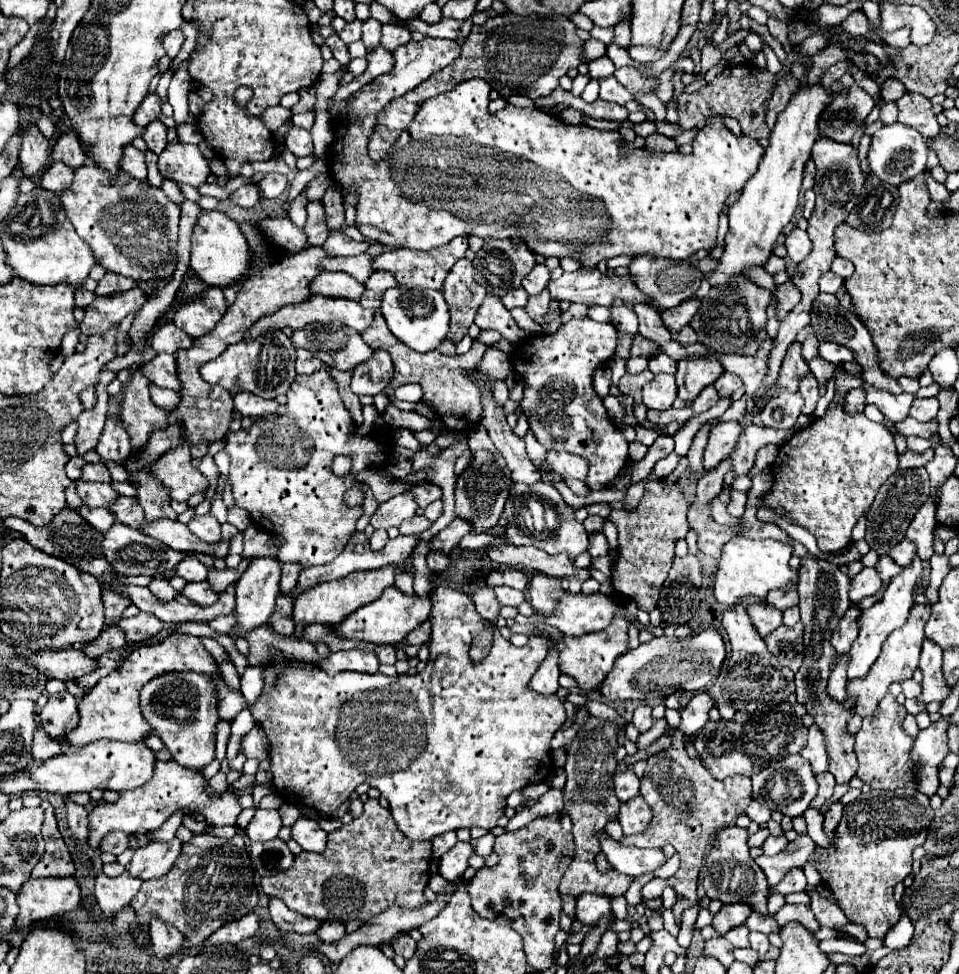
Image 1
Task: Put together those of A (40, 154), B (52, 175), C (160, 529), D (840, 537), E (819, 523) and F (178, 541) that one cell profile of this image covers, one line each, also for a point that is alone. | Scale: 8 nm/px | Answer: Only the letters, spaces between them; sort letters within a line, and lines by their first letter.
A
B
C F
D E

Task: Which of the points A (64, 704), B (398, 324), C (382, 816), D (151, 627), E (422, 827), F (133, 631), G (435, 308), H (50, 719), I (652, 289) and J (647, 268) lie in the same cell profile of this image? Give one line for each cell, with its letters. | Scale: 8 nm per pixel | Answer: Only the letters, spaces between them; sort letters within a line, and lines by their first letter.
A H
B G
C
D F
E
I J

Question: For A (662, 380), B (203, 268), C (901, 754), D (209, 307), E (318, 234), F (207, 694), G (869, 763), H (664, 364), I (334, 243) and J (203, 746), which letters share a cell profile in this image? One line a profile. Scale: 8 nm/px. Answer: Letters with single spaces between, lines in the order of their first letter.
A
B
C G
D
E
F J
H
I

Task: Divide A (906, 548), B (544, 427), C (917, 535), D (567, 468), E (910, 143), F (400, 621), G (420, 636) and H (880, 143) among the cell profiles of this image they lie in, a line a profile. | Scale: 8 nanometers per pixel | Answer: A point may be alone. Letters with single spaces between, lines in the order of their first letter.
A
B
C
D
E H
F
G

